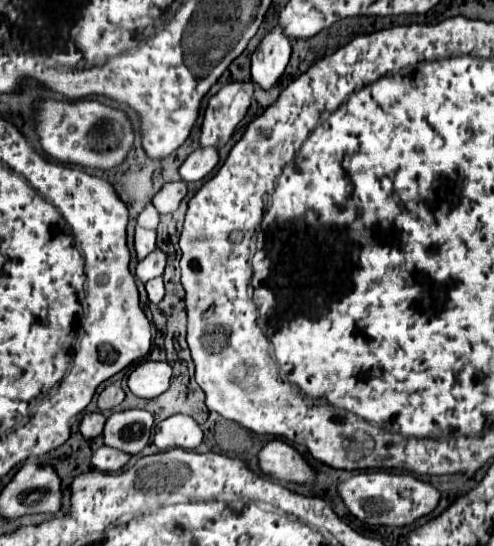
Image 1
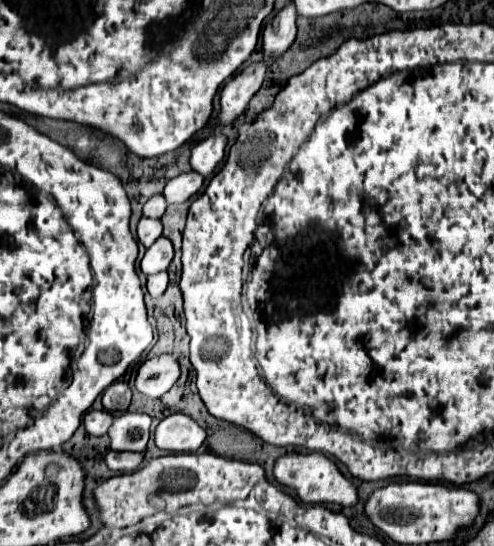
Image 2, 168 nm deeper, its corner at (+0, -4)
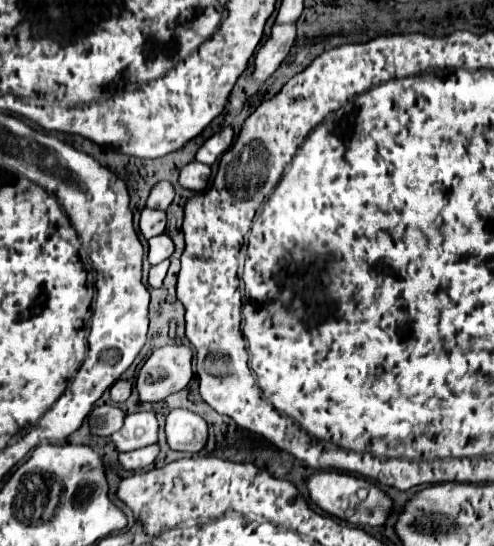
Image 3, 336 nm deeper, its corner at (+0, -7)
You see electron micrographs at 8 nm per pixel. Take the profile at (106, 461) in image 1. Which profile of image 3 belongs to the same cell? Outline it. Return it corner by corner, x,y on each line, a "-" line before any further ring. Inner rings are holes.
158,444
146,446
142,450
124,452
118,456
118,462
124,470
144,470
144,468
150,468
154,464
156,456
158,456

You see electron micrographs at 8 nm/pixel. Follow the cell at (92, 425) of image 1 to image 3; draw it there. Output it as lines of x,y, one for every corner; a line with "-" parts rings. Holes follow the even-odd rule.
98,406
90,412
88,416
88,424
90,424
90,432
96,436
110,436
116,430
122,428
124,422
124,412
118,406

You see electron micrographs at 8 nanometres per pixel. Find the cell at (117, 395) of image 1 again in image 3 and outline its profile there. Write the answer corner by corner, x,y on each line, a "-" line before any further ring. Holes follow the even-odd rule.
118,380
112,388
110,388
110,398
114,404
120,404
120,402
126,402
128,396
132,392
132,384
128,380

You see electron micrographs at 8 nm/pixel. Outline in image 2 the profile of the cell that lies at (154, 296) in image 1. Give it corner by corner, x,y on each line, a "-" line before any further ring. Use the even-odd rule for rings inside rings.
160,271
160,273
150,275
146,287
148,287
148,293
150,293
154,299
158,299
158,297
166,291
166,287
168,287
168,273
166,273
166,271

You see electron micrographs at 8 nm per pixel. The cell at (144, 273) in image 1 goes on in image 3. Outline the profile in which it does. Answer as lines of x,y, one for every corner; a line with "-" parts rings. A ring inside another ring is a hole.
160,234
160,236
154,236
148,240
150,248
148,248
148,262
150,266
156,266
160,264
162,260
170,258
170,254
174,252
174,242
170,240
168,234

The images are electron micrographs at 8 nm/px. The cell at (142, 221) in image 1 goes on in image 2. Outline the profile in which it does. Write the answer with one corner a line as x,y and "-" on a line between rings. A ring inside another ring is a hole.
158,193
158,195
152,195
148,201
146,201
146,205
144,205
144,215
146,217
152,217
152,219
160,219
162,215
164,215
164,211
166,211
166,199
162,197
162,193

